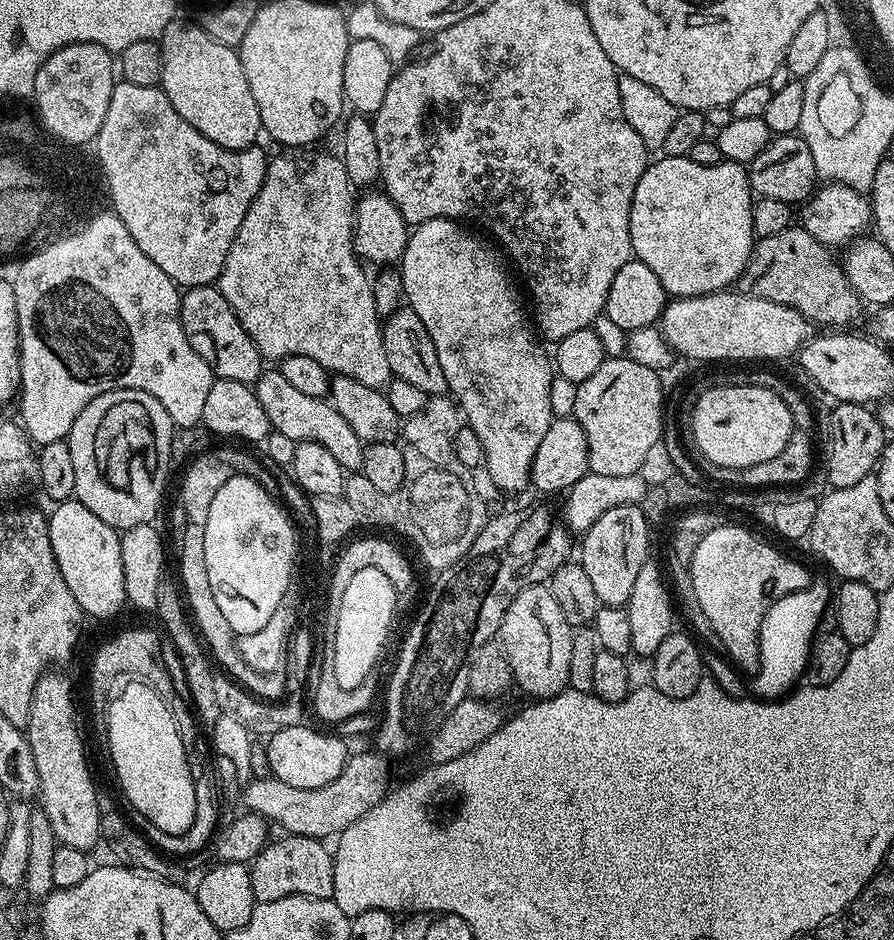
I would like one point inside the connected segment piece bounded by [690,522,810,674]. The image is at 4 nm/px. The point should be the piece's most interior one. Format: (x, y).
(737, 578)

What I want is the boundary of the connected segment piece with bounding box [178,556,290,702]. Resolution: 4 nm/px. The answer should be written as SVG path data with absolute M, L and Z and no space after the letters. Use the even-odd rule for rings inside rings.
M188 556L188 560L178 560L178 574L181 576L179 579L182 581L182 588L186 593L191 615L196 615L196 620L194 618L195 627L198 629L199 635L206 641L215 663L217 665L220 663L224 667L221 669L233 680L247 688L253 696L261 697L269 702L279 701L285 695L285 693L283 694L284 687L290 681L287 670L288 663L281 660L275 664L275 667L259 668L245 657L245 653L242 651L242 641L247 635L239 630L231 630L226 615L222 614L222 610L218 609L216 603L213 603L212 593L208 591L207 576L205 576L204 556L200 556L200 564L196 564L196 560L192 560L192 556ZM188 564L192 564L192 568L188 568ZM190 603L192 603L192 608Z

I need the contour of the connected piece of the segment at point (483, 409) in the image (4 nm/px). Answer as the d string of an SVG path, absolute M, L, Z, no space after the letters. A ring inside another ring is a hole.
M442 218L415 225L409 231L406 250L398 261L398 271L404 283L407 307L418 314L422 326L430 330L442 374L446 374L448 392L454 397L467 427L472 428L482 442L483 471L488 471L498 491L520 492L529 487L534 454L538 454L542 437L546 430L550 430L554 419L550 410L550 382L554 368L549 353L548 356L544 353L545 345L538 339L529 313L528 316L524 313L521 289L518 284L516 289L512 281L513 273L503 251L487 239L471 236L467 230L463 223Z

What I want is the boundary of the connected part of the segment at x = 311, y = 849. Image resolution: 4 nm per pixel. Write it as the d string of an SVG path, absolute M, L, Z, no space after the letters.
M281 835L281 840L265 843L264 849L251 861L252 885L257 904L278 902L278 898L309 896L331 900L334 894L334 856L329 845L312 836Z

